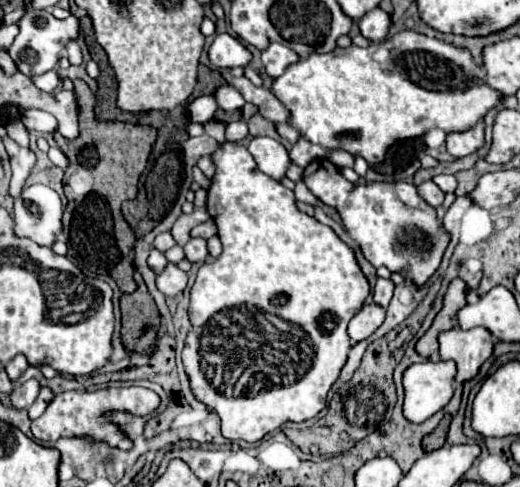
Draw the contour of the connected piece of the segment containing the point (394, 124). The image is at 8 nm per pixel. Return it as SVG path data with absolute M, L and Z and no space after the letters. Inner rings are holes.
M400 31L384 43L372 43L366 49L350 45L346 49L334 49L324 55L300 59L274 81L272 93L286 109L290 109L290 125L296 127L310 143L326 149L340 147L354 157L364 157L370 165L380 163L384 159L384 151L392 143L422 137L434 127L446 133L468 131L504 99L500 91L488 85L486 69L474 63L468 49L430 39L416 31ZM380 51L384 51L386 57L378 57Z

